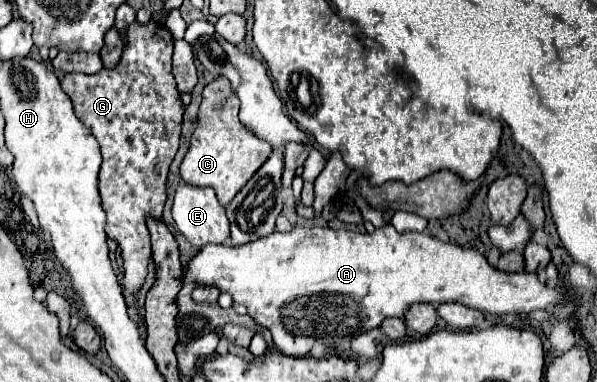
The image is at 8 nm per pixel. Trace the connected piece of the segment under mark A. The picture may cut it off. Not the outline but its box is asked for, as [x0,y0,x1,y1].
[181,225,565,357]

